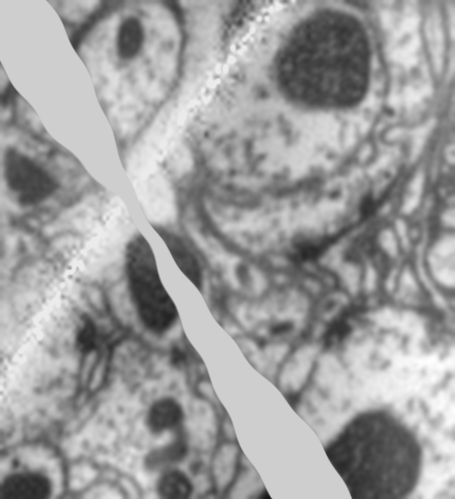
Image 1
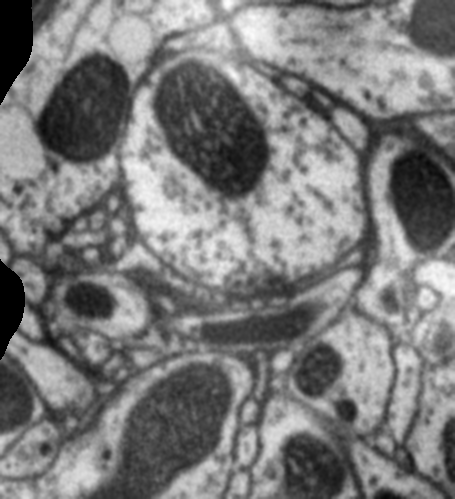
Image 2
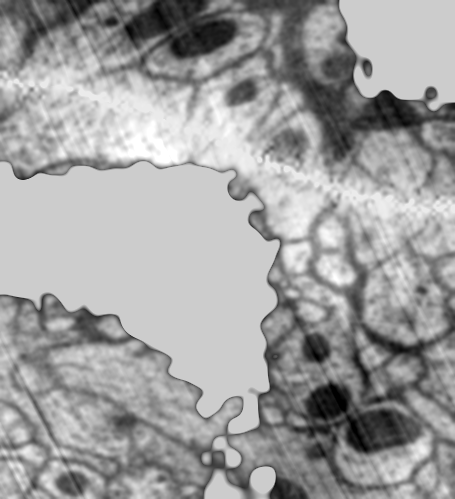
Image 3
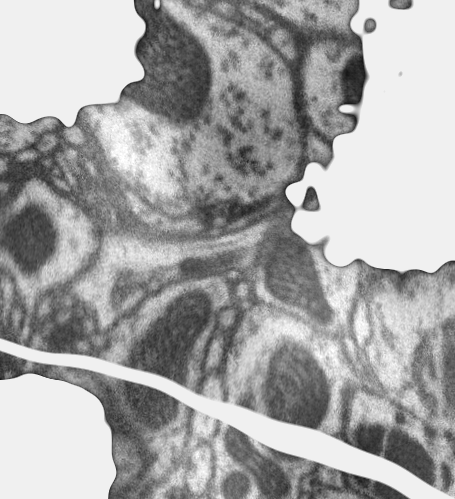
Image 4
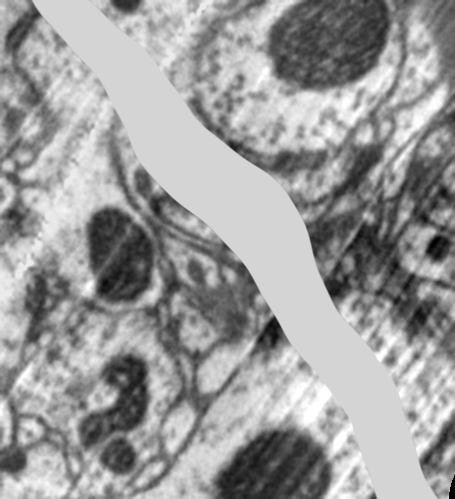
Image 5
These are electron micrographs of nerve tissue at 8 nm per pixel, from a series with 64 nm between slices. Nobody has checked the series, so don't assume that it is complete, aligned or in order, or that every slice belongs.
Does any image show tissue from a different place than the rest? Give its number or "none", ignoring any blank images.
3

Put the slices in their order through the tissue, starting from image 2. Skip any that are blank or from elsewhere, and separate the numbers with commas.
2, 4, 5, 1

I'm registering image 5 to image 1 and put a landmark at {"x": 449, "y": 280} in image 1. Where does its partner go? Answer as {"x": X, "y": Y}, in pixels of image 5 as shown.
{"x": 420, "y": 268}

